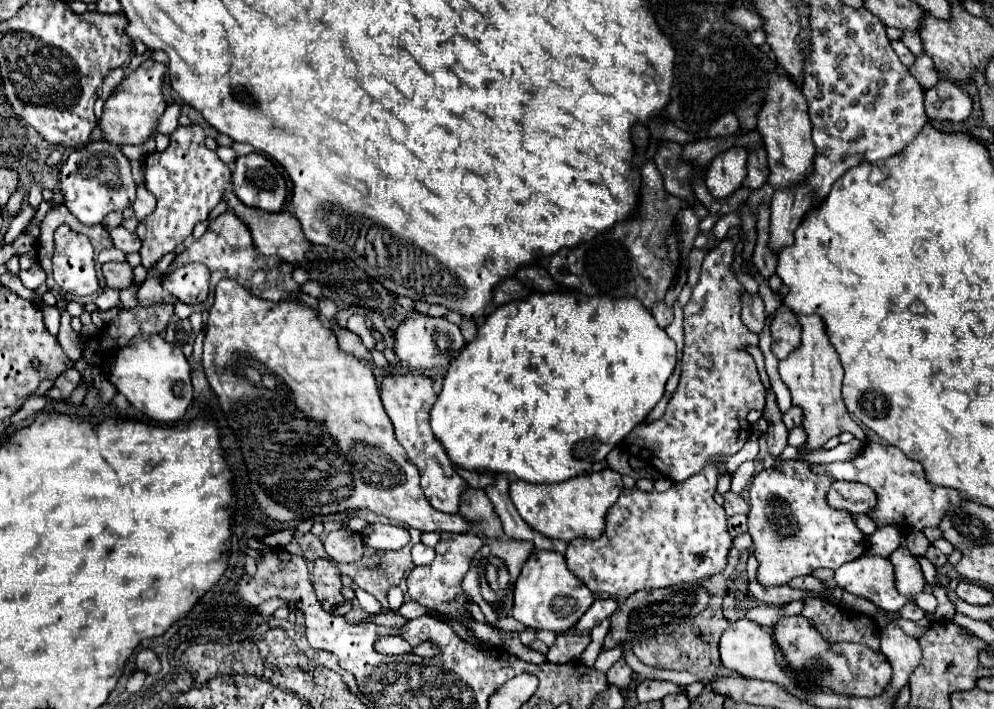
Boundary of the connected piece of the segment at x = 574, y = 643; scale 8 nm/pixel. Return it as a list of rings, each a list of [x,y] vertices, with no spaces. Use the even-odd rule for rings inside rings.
[[[559,634],[557,640],[549,646],[549,652],[545,654],[549,662],[565,664],[573,662],[581,656],[581,652],[589,646],[591,636],[589,634]]]

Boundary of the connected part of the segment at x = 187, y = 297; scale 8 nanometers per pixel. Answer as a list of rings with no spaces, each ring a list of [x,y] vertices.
[[[187,264],[163,274],[161,286],[185,304],[201,304],[209,292],[209,270],[201,264]]]

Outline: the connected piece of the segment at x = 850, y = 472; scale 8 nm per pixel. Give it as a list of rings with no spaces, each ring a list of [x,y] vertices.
[[[867,442],[859,458],[849,462],[833,462],[827,466],[817,466],[817,472],[829,472],[837,480],[847,482],[861,482],[871,486],[877,492],[877,506],[873,512],[869,512],[869,518],[877,526],[885,524],[901,524],[901,526],[917,526],[919,530],[925,526],[937,526],[937,520],[947,512],[947,508],[957,506],[963,502],[961,494],[953,488],[933,486],[925,478],[925,470],[919,462],[913,462],[907,458],[901,448]]]

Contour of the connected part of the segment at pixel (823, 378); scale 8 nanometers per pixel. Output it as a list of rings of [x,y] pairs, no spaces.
[[[797,316],[797,320],[803,330],[801,348],[797,348],[797,352],[791,352],[785,360],[779,362],[779,374],[791,392],[793,406],[799,406],[803,410],[803,430],[807,434],[807,442],[801,448],[807,452],[819,450],[829,438],[847,431],[859,440],[865,439],[861,426],[855,420],[851,420],[841,398],[843,368],[835,348],[829,344],[829,338],[825,336],[823,320],[819,316]]]

